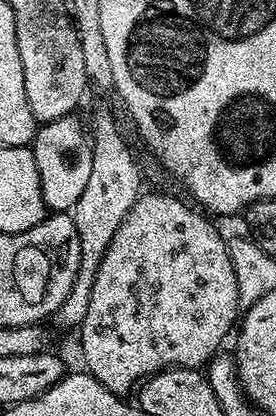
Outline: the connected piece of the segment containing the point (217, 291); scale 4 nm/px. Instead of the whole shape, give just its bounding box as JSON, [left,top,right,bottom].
[79,192,238,395]

